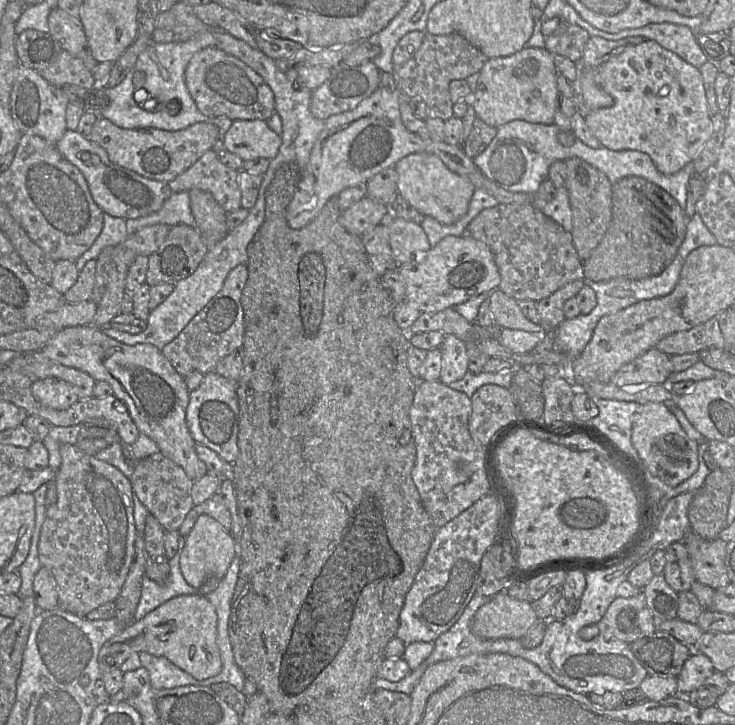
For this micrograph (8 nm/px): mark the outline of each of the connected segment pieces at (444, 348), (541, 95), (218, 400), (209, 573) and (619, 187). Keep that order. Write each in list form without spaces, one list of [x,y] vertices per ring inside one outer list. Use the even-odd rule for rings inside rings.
[[[453,334],[445,335],[440,347],[442,369],[440,381],[449,384],[461,379],[468,371],[466,342]]]
[[[524,47],[510,56],[489,58],[479,72],[476,88],[470,96],[476,117],[496,128],[513,120],[553,124],[558,73],[552,53],[546,48]]]
[[[215,371],[204,374],[199,387],[190,391],[186,409],[186,422],[196,443],[216,452],[224,461],[233,464],[238,456],[239,401],[237,381],[223,377]]]
[[[200,515],[185,539],[185,546],[180,555],[180,569],[186,582],[199,589],[210,577],[222,579],[235,556],[236,543],[231,533],[215,519]]]
[[[641,177],[622,178],[612,186],[610,226],[601,242],[583,262],[584,278],[604,282],[619,277],[643,279],[661,274],[676,258],[685,239],[687,220],[677,200],[661,187]]]

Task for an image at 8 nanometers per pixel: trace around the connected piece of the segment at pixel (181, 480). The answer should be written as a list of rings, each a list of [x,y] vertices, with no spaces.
[[[158,451],[137,462],[129,481],[134,494],[165,531],[178,531],[186,515],[194,506],[191,496],[194,481],[185,471]]]

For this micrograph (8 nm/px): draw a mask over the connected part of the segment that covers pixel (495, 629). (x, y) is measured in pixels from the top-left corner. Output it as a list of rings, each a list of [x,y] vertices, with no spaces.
[[[500,591],[476,611],[471,630],[484,639],[521,639],[538,620],[530,602],[514,599],[506,591]]]

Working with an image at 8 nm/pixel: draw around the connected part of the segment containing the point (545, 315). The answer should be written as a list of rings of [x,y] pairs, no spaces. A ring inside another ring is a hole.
[[[584,280],[568,282],[551,295],[536,301],[536,308],[540,315],[540,325],[546,332],[552,332],[562,321],[564,321],[564,303],[586,285]]]

